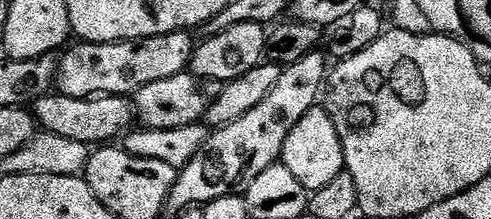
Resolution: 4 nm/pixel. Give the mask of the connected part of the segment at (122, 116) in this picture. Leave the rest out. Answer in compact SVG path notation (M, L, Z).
M49 93L36 100L34 114L37 124L43 130L58 133L58 137L66 137L70 141L82 141L89 145L111 144L119 140L134 123L133 104L123 95L97 95L91 99L79 99Z

